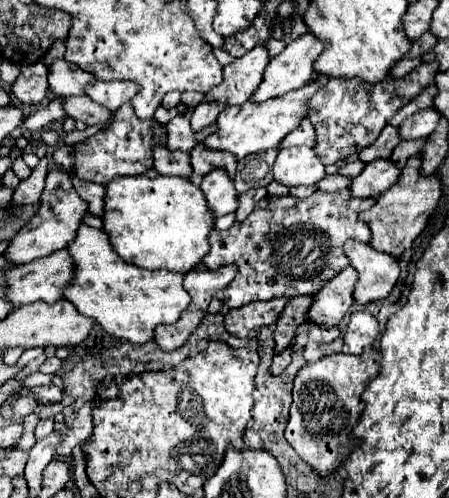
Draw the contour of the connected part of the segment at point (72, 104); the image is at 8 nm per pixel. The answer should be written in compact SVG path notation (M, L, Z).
M86 95L64 97L64 111L68 117L72 117L76 121L84 121L86 125L102 123L104 127L108 127L112 121L112 113L108 109L104 109L102 105L90 101Z

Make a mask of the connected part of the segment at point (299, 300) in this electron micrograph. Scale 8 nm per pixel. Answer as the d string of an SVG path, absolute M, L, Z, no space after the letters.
M292 297L288 301L288 305L284 307L284 311L280 313L276 321L276 331L274 331L274 341L276 341L274 351L276 353L284 351L292 343L296 327L306 319L308 305L312 305L312 297Z

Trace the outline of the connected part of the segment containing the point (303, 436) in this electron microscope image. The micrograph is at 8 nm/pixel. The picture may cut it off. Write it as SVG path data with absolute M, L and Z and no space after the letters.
M366 347L362 355L332 353L316 363L306 363L294 379L294 403L286 427L286 441L294 447L302 461L326 481L354 451L352 429L364 411L362 393L368 383L380 373L380 351Z

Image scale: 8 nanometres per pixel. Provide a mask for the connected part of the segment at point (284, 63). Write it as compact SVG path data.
M306 33L300 39L292 41L288 49L270 59L268 67L264 69L264 79L252 93L250 101L262 103L304 87L314 71L314 59L322 53L322 49L324 45L320 45L312 33Z

